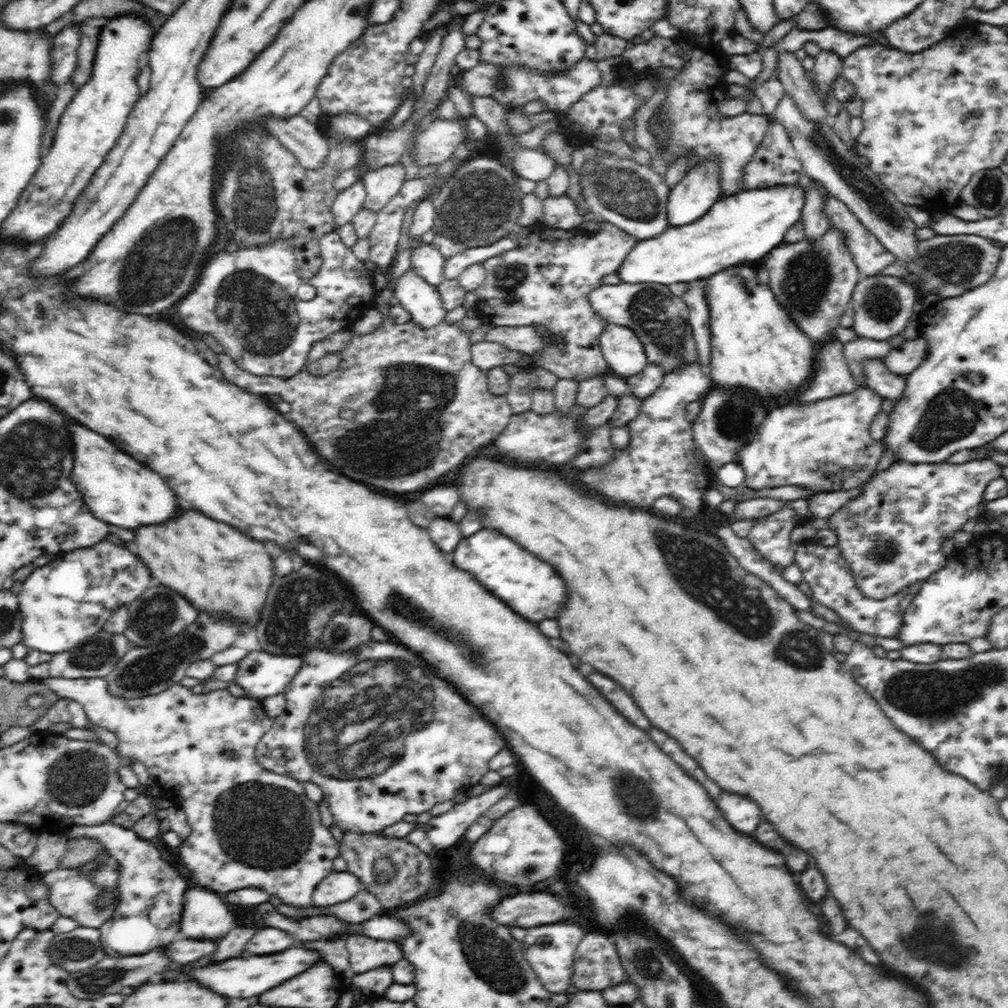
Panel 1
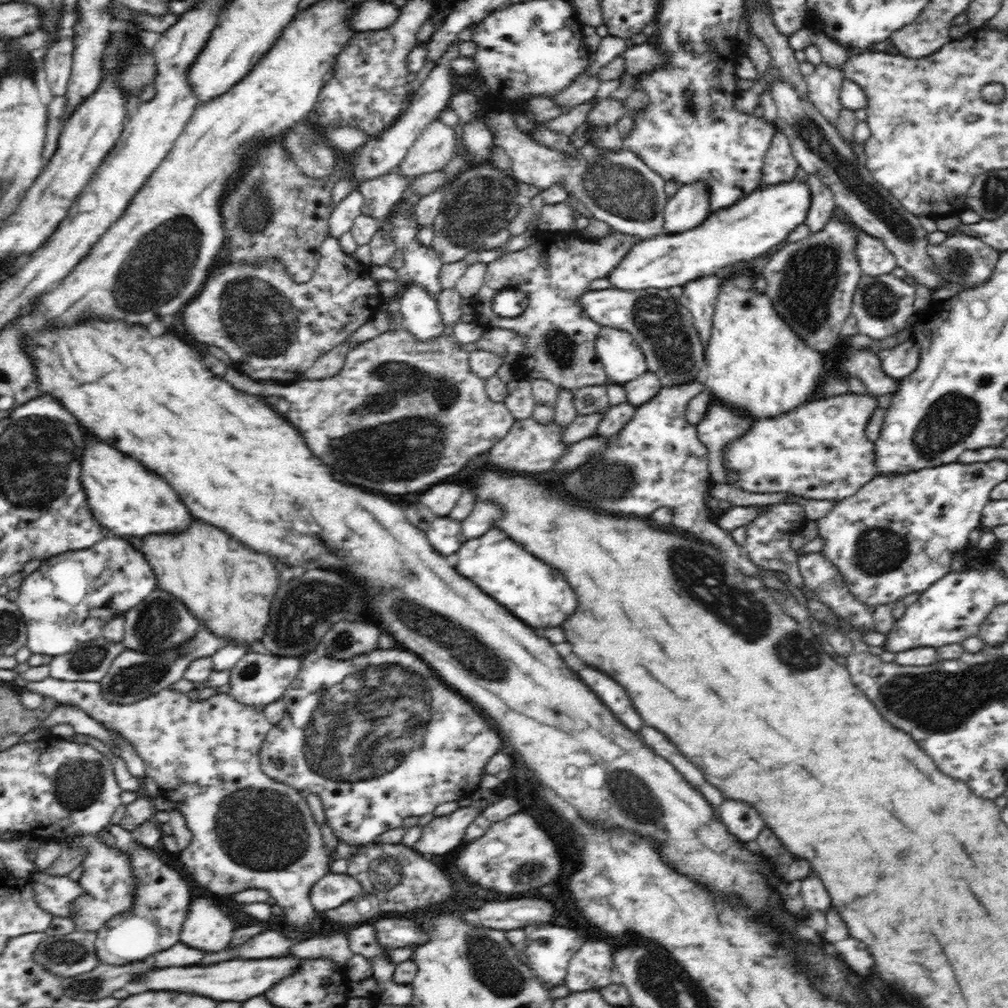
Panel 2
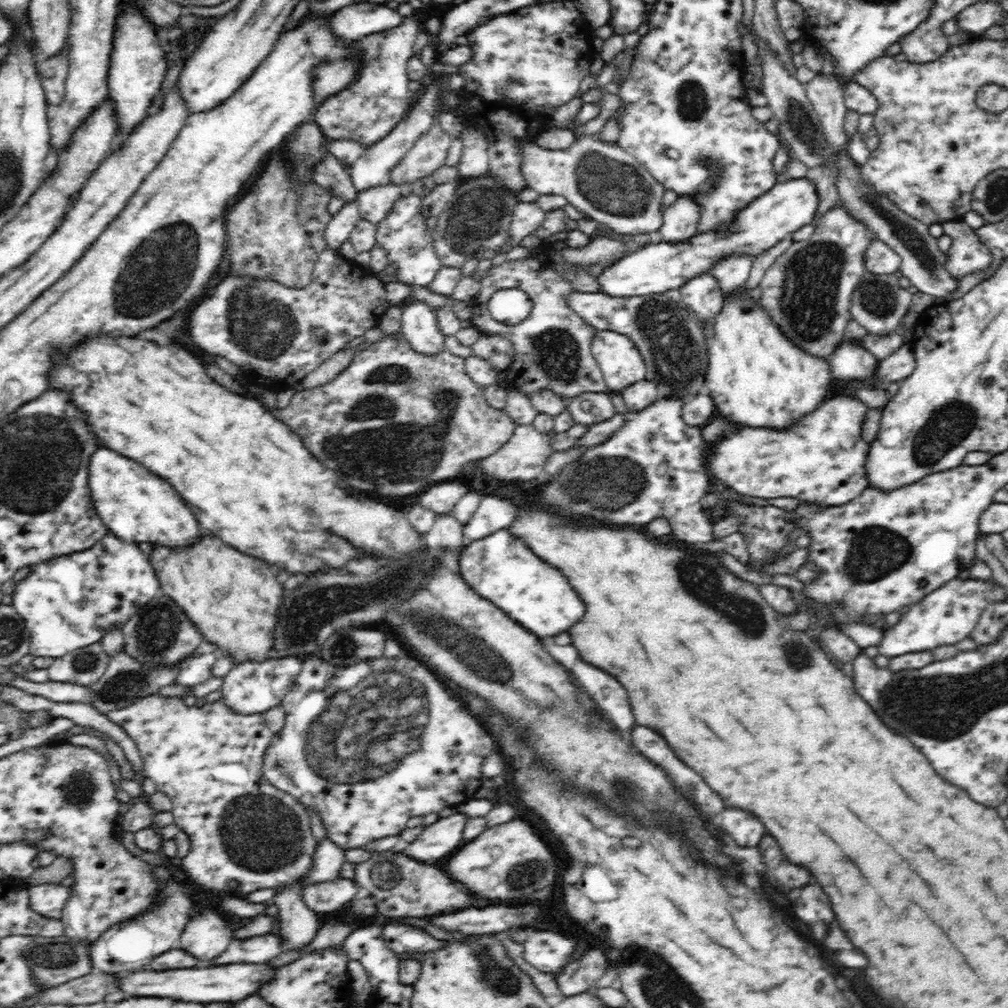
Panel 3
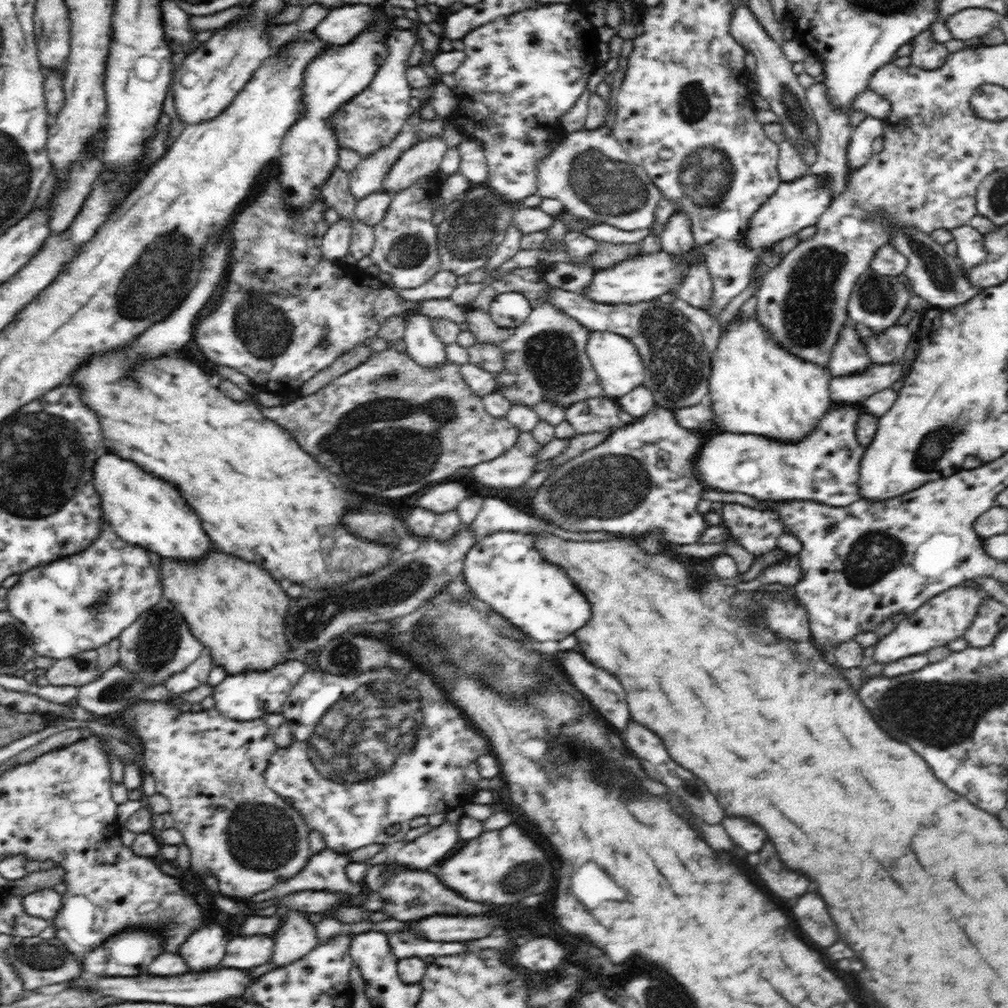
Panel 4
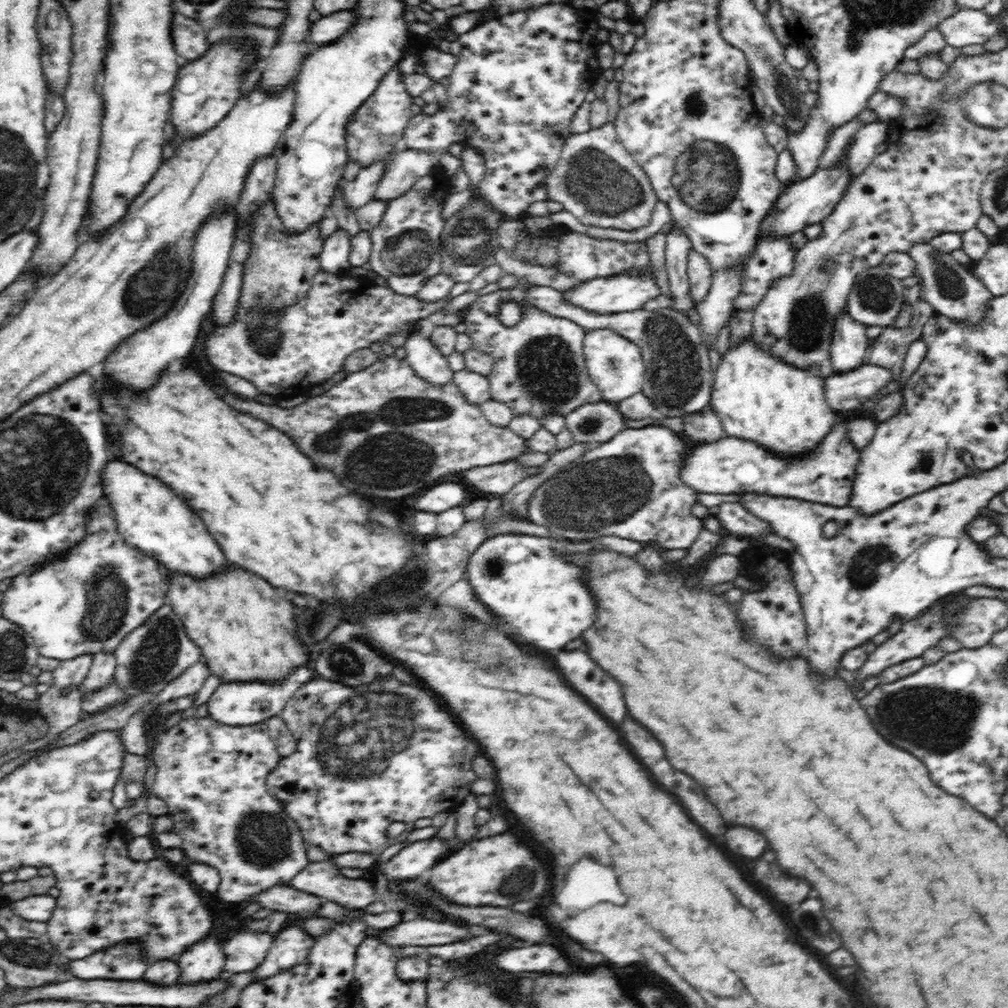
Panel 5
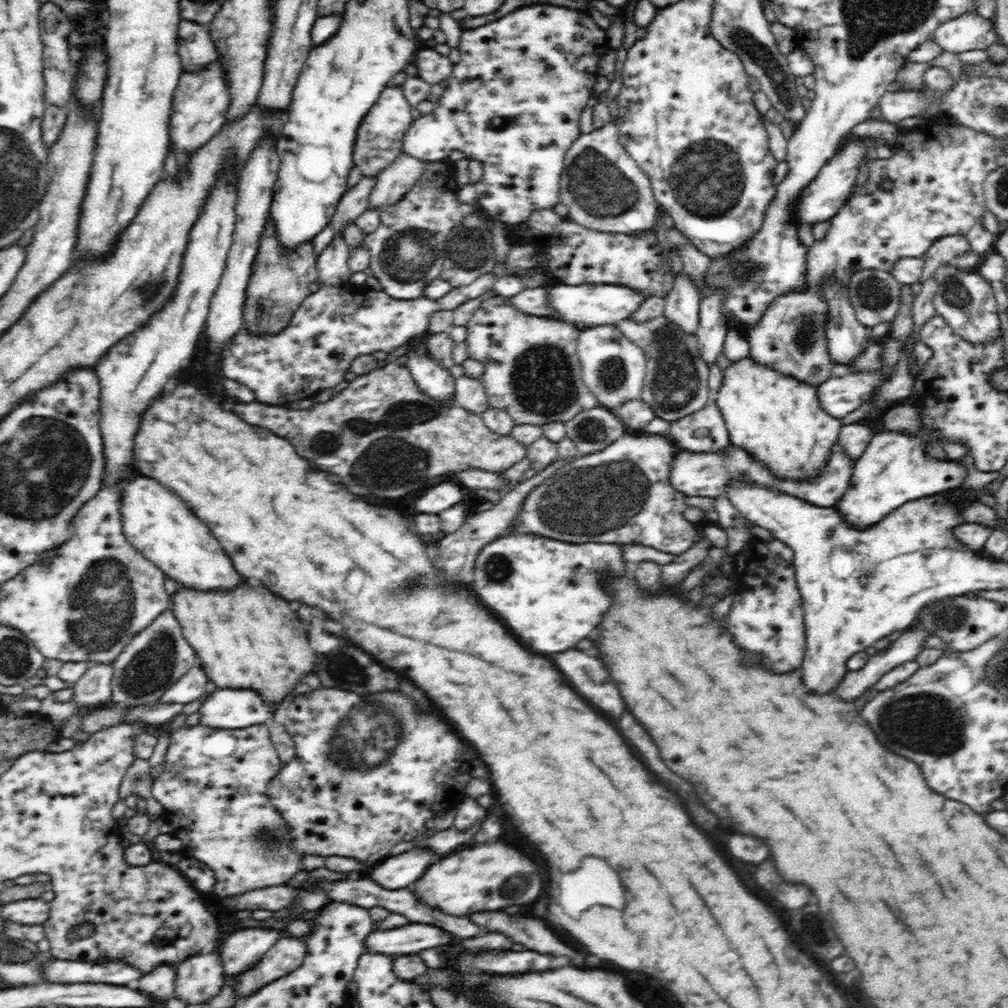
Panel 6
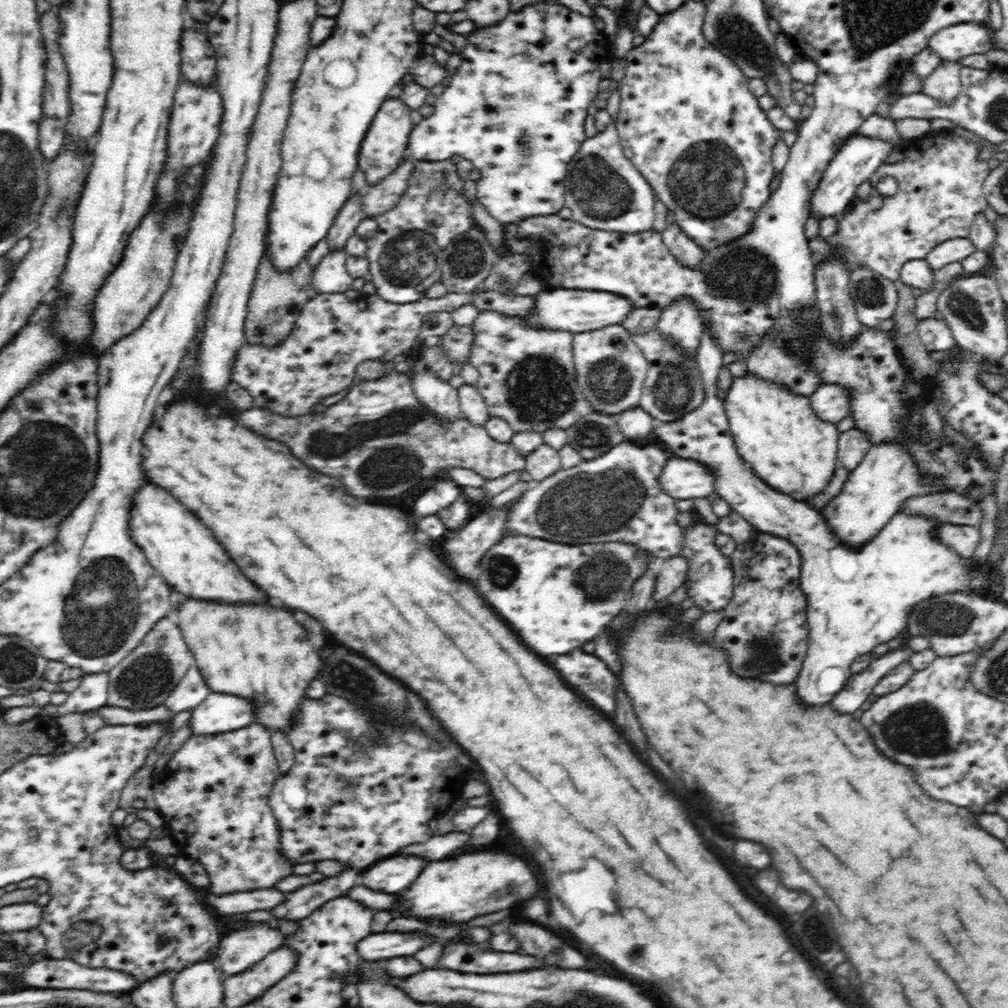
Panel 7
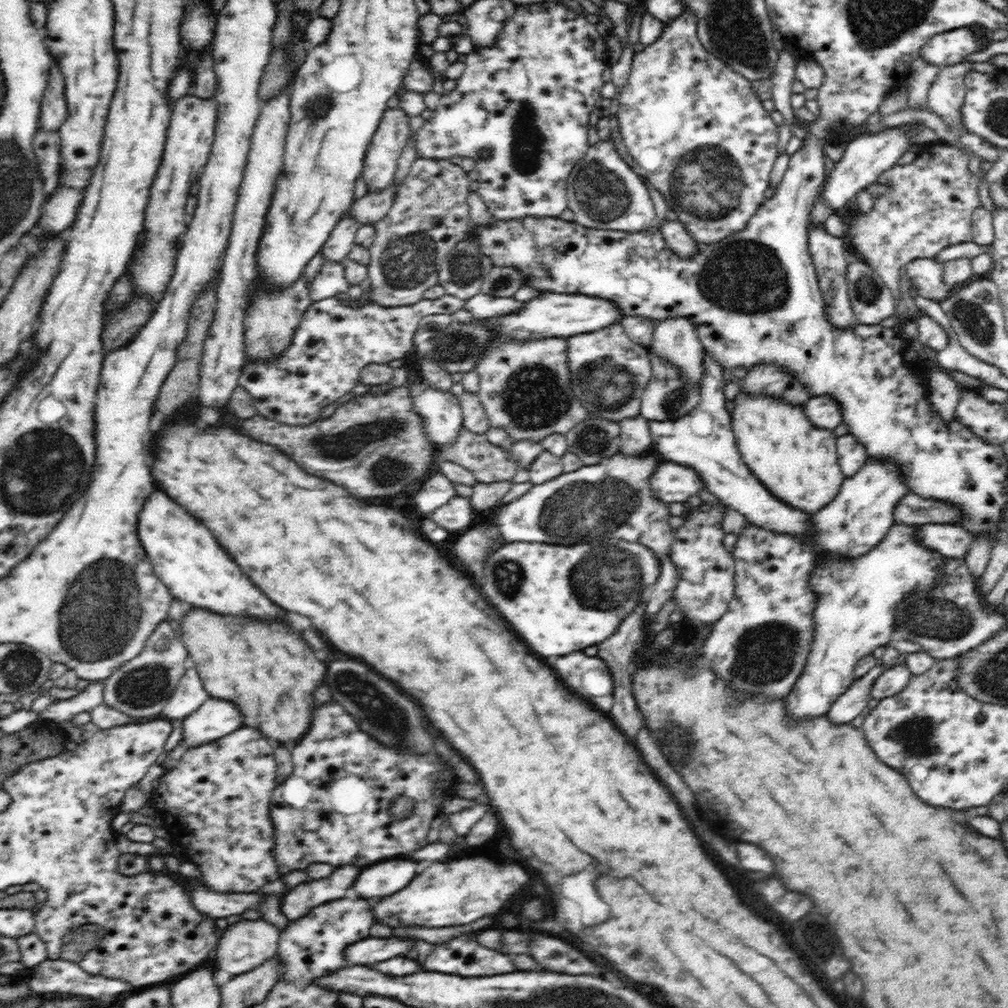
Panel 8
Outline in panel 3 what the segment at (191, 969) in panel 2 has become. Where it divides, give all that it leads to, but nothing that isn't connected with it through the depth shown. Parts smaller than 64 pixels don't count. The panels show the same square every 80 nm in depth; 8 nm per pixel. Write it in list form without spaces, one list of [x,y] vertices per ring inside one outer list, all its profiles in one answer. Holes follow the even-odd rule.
[[[230,964],[230,966],[214,966],[214,968],[192,968],[192,970],[168,970],[168,972],[142,972],[120,976],[116,979],[117,990],[126,992],[128,996],[140,998],[140,996],[154,996],[154,998],[174,998],[182,1002],[234,1002],[244,1000],[256,990],[260,990],[262,984],[266,984],[274,976],[274,968],[268,968],[264,964]]]

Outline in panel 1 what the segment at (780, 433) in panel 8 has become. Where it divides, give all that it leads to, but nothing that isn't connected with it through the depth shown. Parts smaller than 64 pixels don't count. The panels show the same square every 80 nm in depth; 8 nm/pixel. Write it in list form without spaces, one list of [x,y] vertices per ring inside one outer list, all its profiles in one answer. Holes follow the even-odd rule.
[[[757,265],[724,268],[708,278],[710,307],[711,383],[722,390],[749,390],[750,397],[767,407],[788,405],[814,372],[816,344],[790,318],[769,284],[760,284]]]

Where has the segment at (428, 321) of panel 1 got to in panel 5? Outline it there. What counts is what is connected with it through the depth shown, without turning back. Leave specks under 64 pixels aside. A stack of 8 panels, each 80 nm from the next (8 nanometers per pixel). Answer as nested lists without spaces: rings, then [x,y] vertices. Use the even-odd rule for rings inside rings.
[[[413,329],[405,342],[405,360],[413,368],[418,378],[423,378],[435,386],[448,384],[453,380],[453,372],[448,366],[448,359],[433,345],[428,338],[424,338],[419,331]]]

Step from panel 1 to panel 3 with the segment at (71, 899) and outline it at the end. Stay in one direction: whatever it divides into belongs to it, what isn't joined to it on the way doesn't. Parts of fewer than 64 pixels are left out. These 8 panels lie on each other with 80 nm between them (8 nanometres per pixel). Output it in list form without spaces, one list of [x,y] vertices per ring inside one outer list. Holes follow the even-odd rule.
[[[60,883],[30,885],[28,886],[30,908],[49,919],[60,919],[70,891],[71,887],[64,887]]]

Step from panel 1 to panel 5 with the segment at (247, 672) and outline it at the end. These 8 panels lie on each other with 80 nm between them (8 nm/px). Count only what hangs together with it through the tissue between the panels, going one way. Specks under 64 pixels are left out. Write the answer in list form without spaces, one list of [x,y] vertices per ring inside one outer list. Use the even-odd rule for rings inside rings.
[[[298,666],[292,670],[292,674],[288,674],[280,682],[272,682],[272,684],[261,682],[261,680],[221,683],[207,700],[208,715],[216,722],[228,726],[248,726],[264,722],[264,720],[280,714],[292,694],[306,682],[314,680],[314,676],[316,676],[314,670]]]

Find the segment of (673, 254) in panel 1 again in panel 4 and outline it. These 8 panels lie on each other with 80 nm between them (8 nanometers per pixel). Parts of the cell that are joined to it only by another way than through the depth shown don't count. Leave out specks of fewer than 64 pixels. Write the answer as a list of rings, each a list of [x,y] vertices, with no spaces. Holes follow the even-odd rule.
[[[806,174],[792,182],[781,181],[776,192],[748,220],[744,243],[750,245],[756,252],[768,249],[774,243],[800,232],[803,228],[816,225],[818,218],[832,204],[833,199],[832,189],[828,187],[826,179],[820,175]],[[692,246],[690,252],[682,258],[674,258],[665,250],[659,253],[638,253],[608,269],[598,270],[594,280],[581,294],[598,304],[636,304],[659,298],[663,294],[676,291],[686,278],[686,271],[690,265],[705,262],[703,252]]]

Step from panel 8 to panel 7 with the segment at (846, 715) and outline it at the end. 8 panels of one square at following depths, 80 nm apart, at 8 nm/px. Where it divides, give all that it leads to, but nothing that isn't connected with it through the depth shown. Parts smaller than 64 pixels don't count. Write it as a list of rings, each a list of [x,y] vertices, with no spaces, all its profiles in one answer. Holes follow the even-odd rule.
[[[900,646],[874,658],[866,670],[850,676],[845,687],[831,700],[831,707],[840,714],[854,714],[868,700],[876,683],[890,670],[908,660],[912,653],[914,653],[912,650]]]

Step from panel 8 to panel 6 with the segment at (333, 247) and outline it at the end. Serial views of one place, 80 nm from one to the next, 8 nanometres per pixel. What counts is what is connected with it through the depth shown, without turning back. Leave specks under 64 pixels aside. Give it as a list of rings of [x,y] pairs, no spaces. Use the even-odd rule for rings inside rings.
[[[364,176],[355,186],[342,194],[330,222],[335,236],[343,236],[342,230],[355,222],[364,210],[368,210],[370,191],[374,188],[375,180],[376,176]]]

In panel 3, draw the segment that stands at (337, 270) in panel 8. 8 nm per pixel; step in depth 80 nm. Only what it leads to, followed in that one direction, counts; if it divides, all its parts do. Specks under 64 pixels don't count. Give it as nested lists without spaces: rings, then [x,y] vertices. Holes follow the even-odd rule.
[[[357,200],[343,204],[342,208],[331,216],[325,230],[325,241],[331,251],[340,251],[340,246],[349,240],[359,218]]]

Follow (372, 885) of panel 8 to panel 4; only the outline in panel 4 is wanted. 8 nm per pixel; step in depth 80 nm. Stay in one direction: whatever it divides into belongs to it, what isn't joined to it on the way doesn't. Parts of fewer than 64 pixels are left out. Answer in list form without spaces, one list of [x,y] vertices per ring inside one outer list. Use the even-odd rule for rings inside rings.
[[[447,819],[430,832],[405,844],[394,856],[394,863],[408,870],[426,870],[446,858],[458,844],[456,826]]]

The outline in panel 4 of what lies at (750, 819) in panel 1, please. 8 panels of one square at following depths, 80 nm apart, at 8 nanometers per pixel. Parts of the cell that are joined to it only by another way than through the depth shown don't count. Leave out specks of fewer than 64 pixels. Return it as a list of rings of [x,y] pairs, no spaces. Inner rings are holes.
[[[726,818],[722,824],[728,836],[732,838],[732,842],[748,854],[760,852],[760,848],[766,842],[766,832],[762,832],[762,828],[758,828],[756,824],[750,824],[744,818]]]

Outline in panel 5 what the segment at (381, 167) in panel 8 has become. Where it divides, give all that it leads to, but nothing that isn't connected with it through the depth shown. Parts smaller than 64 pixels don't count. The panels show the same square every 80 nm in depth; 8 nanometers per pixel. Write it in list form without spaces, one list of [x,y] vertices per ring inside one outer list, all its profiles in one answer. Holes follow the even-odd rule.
[[[400,63],[382,78],[374,94],[346,122],[346,150],[351,160],[358,162],[361,168],[370,166],[376,160],[391,158],[401,145],[409,120],[415,116],[410,108],[412,96],[407,91],[403,80],[405,76],[400,73],[398,66]]]

